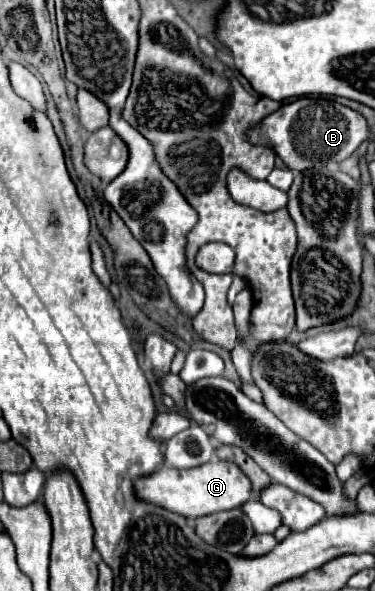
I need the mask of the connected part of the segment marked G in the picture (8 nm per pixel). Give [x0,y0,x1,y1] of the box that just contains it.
[134,462,250,518]

